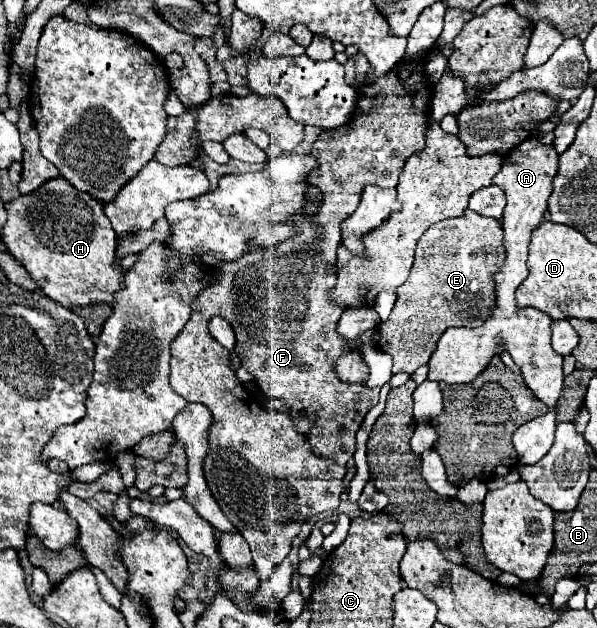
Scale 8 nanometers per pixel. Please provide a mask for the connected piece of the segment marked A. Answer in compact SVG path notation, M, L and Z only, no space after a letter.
M532 136L530 140L524 140L518 150L510 152L504 156L504 164L502 170L492 178L492 184L500 186L506 194L506 208L504 208L504 218L502 218L502 228L504 228L504 248L506 248L506 258L504 264L500 266L498 272L494 272L494 290L496 290L496 304L490 312L490 316L486 318L486 322L478 328L448 328L438 342L436 352L432 354L428 368L428 380L436 380L436 382L446 382L446 384L470 384L480 372L484 372L490 364L490 360L502 352L508 352L512 356L512 360L516 362L516 366L522 370L524 382L526 386L536 394L536 398L540 398L546 406L556 406L556 402L560 400L562 388L564 388L564 374L562 374L562 356L558 352L554 352L554 348L550 346L550 336L552 336L552 318L546 312L534 310L534 308L518 308L516 306L516 290L518 286L528 278L528 246L530 246L530 236L532 232L544 222L544 214L548 212L548 198L552 194L552 180L558 172L558 152L552 146L542 144L536 136Z

